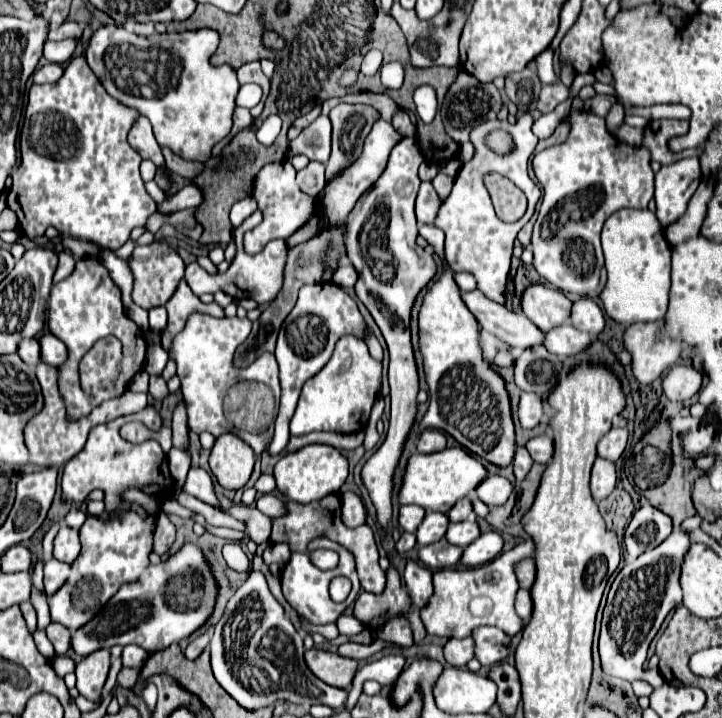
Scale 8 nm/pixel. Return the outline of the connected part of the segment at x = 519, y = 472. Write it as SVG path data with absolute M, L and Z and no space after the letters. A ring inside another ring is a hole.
M517 447L517 455L513 459L513 469L515 469L515 477L517 481L523 481L527 477L527 473L533 467L533 459L529 455L529 451L525 447Z

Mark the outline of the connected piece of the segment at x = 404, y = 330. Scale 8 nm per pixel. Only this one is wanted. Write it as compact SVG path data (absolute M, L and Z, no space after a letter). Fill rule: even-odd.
M401 139L387 161L383 175L375 181L367 195L355 205L349 213L347 229L345 229L345 251L349 261L353 263L359 279L355 283L355 293L359 301L369 309L377 327L381 329L387 347L389 347L389 385L391 385L391 419L389 431L383 445L367 459L361 471L363 485L369 491L369 497L377 509L377 521L383 531L391 527L393 515L393 479L403 455L405 441L411 435L417 415L417 393L419 393L419 373L415 363L415 353L411 345L411 311L421 289L429 285L429 281L437 273L437 263L431 253L417 245L417 219L415 219L415 197L421 185L417 175L419 165L423 163L423 155L415 139ZM379 275L393 275L393 279L385 281Z

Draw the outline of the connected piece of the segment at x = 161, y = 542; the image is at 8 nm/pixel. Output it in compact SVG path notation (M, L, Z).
M159 511L157 515L157 527L153 533L153 551L167 551L175 541L175 525L169 521L165 511Z

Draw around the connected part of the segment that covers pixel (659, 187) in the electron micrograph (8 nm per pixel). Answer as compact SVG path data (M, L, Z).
M697 157L681 159L669 167L661 167L661 171L655 173L655 215L663 229L685 215L687 203L697 191L699 183L701 167Z

